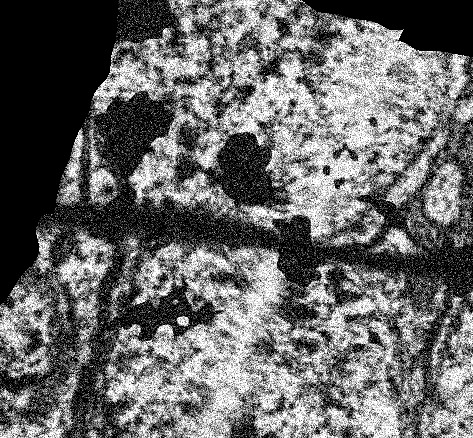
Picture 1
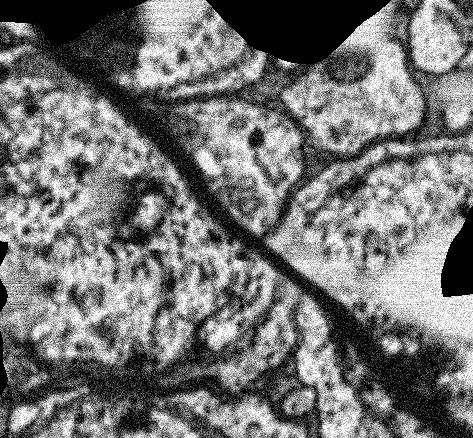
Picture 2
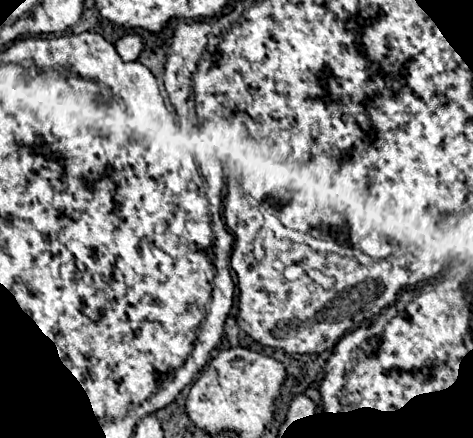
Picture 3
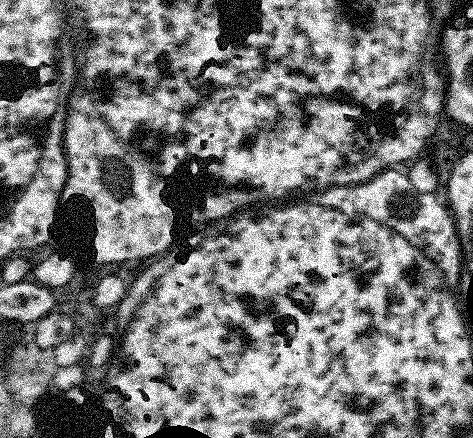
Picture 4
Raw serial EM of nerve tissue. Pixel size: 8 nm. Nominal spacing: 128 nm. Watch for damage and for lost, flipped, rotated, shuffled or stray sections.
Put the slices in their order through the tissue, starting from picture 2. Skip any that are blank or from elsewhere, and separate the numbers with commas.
2, 3, 1, 4

